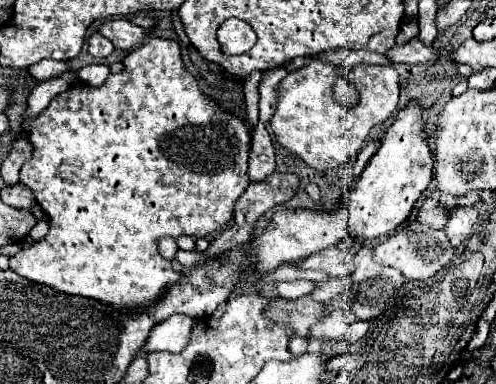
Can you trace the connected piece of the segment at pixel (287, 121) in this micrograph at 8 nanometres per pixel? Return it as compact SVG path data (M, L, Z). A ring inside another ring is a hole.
M313 60L301 70L287 74L279 86L279 104L277 114L271 118L271 128L283 148L291 150L293 156L315 170L345 164L349 156L361 150L371 128L383 124L395 112L399 102L399 74L393 66L357 64L347 72L347 76L357 88L359 102L355 108L343 108L333 92L337 76L341 78L343 74L345 72L337 64Z

